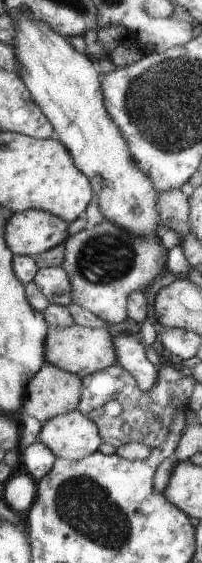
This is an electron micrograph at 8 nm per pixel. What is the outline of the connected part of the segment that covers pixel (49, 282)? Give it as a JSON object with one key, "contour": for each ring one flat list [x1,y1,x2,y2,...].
{"contour":[[60,266,39,269,34,282,49,304,68,306,72,303,69,276]]}

